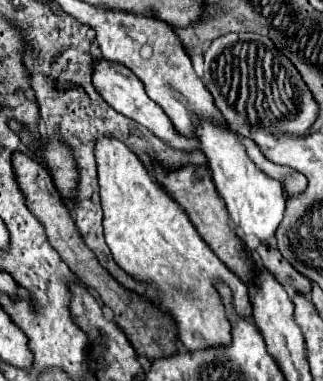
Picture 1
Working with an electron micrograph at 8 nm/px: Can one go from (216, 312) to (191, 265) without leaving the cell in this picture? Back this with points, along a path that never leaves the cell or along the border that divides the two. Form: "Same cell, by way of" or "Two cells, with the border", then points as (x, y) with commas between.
Same cell, by way of (197, 289)

